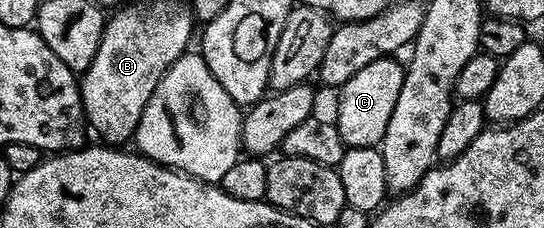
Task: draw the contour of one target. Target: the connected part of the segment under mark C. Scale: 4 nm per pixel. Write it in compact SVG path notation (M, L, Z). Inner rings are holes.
M393 56L372 61L339 88L339 111L335 125L347 148L376 147L385 136L404 80L403 64L397 61Z

